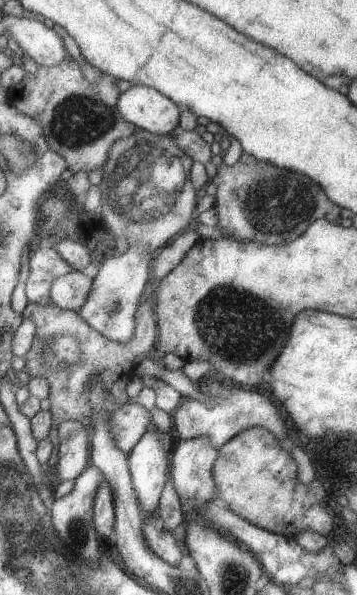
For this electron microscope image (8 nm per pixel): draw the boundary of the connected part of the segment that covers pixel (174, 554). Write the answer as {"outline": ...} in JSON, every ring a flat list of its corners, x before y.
{"outline":[[146,519,143,524,143,531,150,548,166,562,180,566,180,560,186,551,179,545,180,542,174,538,174,534,166,532,162,526,158,530,156,524,150,524,150,520,152,519]]}

